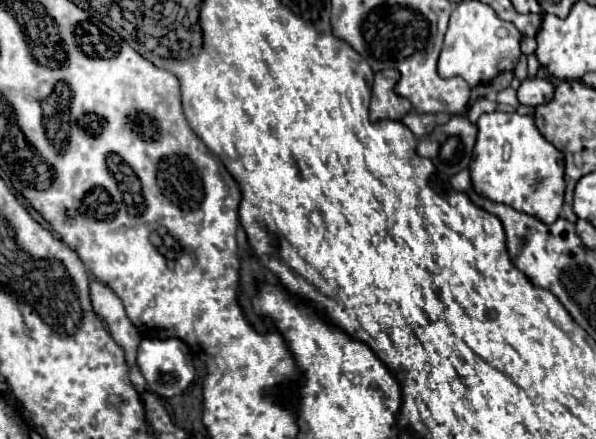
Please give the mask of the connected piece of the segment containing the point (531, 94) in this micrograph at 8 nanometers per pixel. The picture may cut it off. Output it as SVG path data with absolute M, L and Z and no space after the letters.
M527 78L517 90L517 98L525 106L539 106L549 102L553 96L553 84L539 78Z

